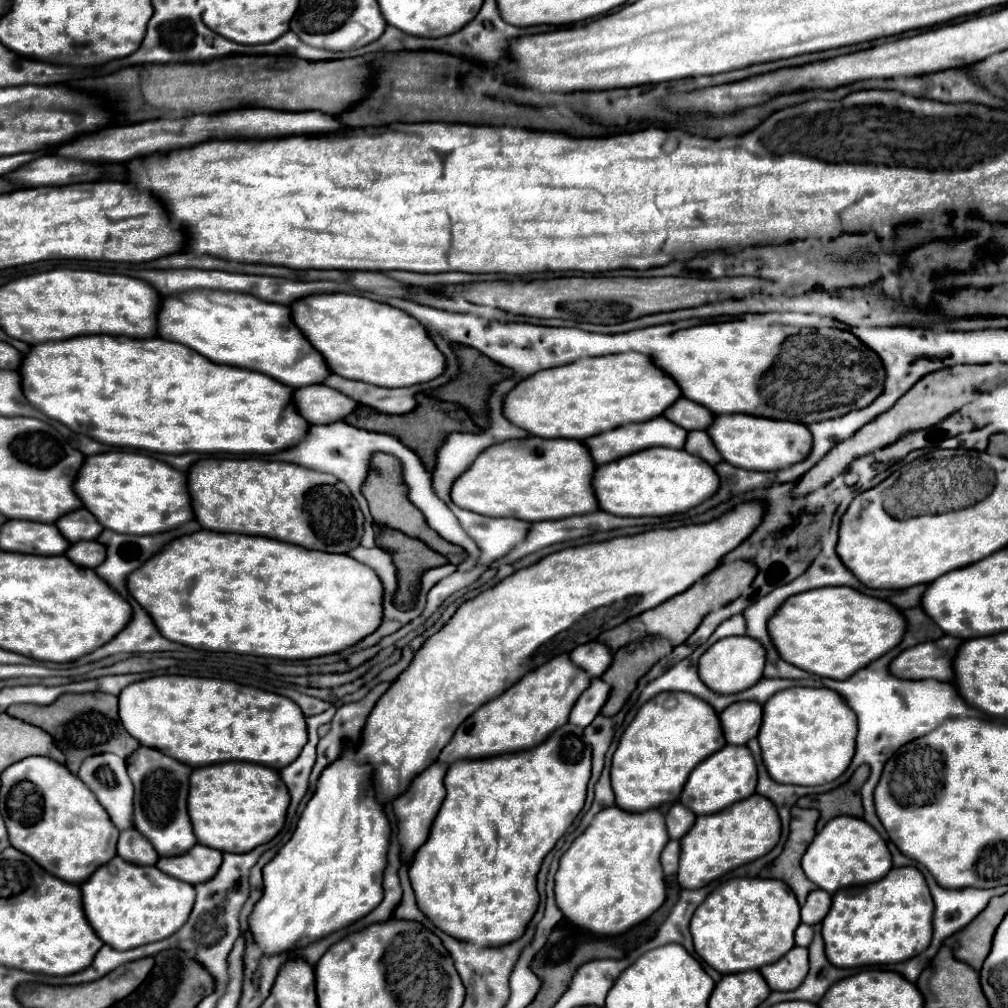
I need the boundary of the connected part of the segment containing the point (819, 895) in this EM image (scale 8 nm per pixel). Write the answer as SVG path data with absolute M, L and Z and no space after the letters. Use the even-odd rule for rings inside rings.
M822 889L812 891L802 907L802 923L808 923L808 925L820 923L830 909L830 901L832 901L830 893L826 893Z

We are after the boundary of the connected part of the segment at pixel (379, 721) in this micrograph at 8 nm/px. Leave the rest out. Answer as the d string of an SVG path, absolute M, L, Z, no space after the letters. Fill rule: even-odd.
M756 499L736 505L708 523L676 529L652 529L602 543L568 547L546 555L530 567L514 571L498 585L482 591L470 601L464 601L450 621L430 639L426 639L426 643L416 651L410 667L400 673L390 689L380 697L366 721L358 741L358 755L374 771L374 787L378 797L384 803L398 797L410 785L412 777L422 773L422 769L438 759L440 751L448 745L464 719L468 719L486 701L504 693L528 671L544 665L554 655L570 653L578 645L596 639L600 635L600 625L604 633L692 587L754 533L756 525L762 523L764 509L766 505Z

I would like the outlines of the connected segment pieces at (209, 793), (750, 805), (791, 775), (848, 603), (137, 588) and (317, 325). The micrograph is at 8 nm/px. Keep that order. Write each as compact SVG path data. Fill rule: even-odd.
M220 763L206 765L192 771L190 777L190 797L188 797L188 813L192 817L194 833L198 843L208 845L212 849L220 849L222 853L244 853L262 843L272 841L286 821L286 811L290 805L290 793L280 777L280 773L272 767L252 765L252 763Z
M758 793L730 805L716 815L700 815L694 827L680 839L678 883L682 889L700 889L714 879L746 865L772 851L780 837L780 817L776 807Z
M790 687L778 691L764 703L762 727L758 733L764 765L774 781L788 785L822 785L838 779L850 765L856 747L856 715L844 705L842 697L832 689Z
M820 587L788 597L768 619L768 633L778 655L808 673L844 679L894 649L904 635L900 611L852 587Z
M200 529L192 535L184 535L180 539L174 539L172 543L164 545L156 555L152 555L148 559L148 563L144 567L140 565L136 569L136 573L128 575L126 587L128 587L128 593L140 603L140 607L152 617L152 621L162 637L182 643L182 645L188 645L188 647L194 647L194 649L204 649L204 651L232 651L232 653L242 653L242 655L278 657L278 659L290 659L290 661L310 659L310 657L338 653L338 651L358 643L362 637L370 635L382 621L382 583L368 565L352 559L350 555L308 551L308 549L292 545L292 543L282 543L282 541L261 536L216 533L216 531L206 531L206 529ZM184 585L186 585L186 589L182 593L178 593L178 589Z
M316 293L290 305L290 317L300 333L322 353L336 375L360 375L356 381L380 387L408 387L438 377L446 363L426 329L408 313L350 293Z

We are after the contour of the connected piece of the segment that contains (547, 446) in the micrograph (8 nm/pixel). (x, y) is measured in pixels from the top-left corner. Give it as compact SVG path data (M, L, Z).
M510 439L484 449L454 481L450 497L458 507L486 517L514 517L528 523L564 519L596 511L592 469L596 469L592 457L580 441Z

